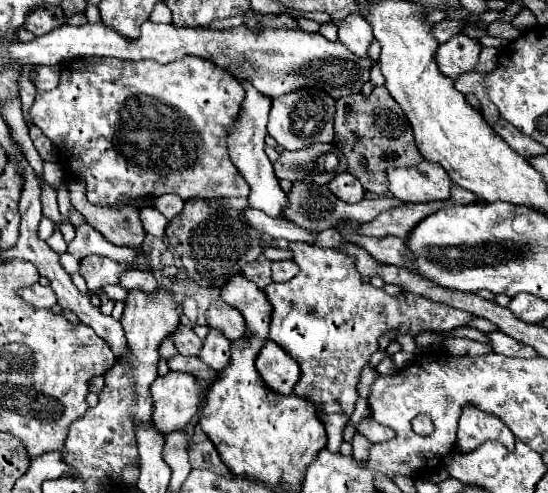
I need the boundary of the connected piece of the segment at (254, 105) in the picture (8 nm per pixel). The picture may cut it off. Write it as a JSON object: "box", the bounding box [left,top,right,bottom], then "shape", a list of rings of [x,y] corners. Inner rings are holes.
{"box":[227,81,289,219],"shape":[[[241,81],[243,89],[247,91],[245,93],[245,101],[241,105],[241,113],[239,113],[239,119],[227,139],[227,145],[229,145],[229,155],[231,155],[231,161],[233,165],[239,169],[239,173],[245,177],[245,181],[249,183],[251,187],[251,193],[249,193],[249,207],[253,209],[259,209],[263,213],[267,213],[269,217],[277,217],[277,219],[283,219],[283,211],[285,211],[285,205],[289,203],[287,195],[283,193],[283,189],[279,187],[279,181],[273,173],[273,167],[271,167],[271,161],[269,157],[265,155],[265,135],[267,135],[267,117],[269,117],[269,109],[271,109],[271,101],[269,97],[265,97],[263,93],[259,93],[253,85],[249,85],[247,81]]]}

